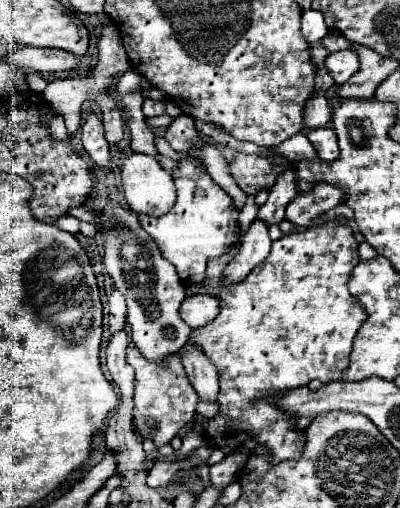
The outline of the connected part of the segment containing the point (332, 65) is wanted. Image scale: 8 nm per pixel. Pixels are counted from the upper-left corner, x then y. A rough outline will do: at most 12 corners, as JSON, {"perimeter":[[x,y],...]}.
{"perimeter":[[337,51],[325,59],[337,85],[359,71],[355,51]]}

